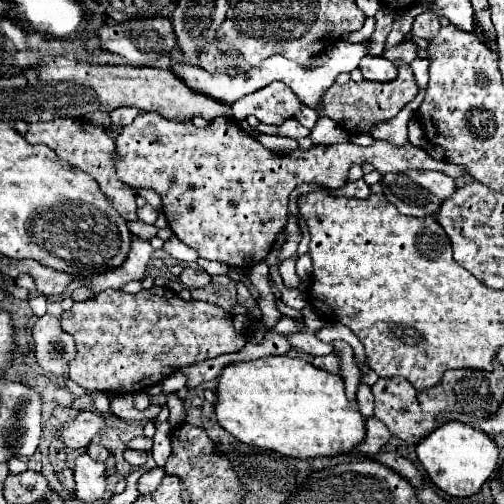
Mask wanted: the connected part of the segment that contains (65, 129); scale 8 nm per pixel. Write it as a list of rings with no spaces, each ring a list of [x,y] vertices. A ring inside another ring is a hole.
[[[55,119],[49,123],[31,123],[29,131],[25,135],[29,143],[43,143],[51,147],[61,161],[67,161],[73,167],[79,167],[81,171],[89,173],[101,187],[101,191],[111,199],[115,209],[127,219],[127,221],[137,221],[137,205],[135,205],[135,191],[121,183],[115,175],[115,167],[111,163],[111,153],[115,149],[113,139],[107,135],[103,127],[95,127],[89,121],[83,119]]]

